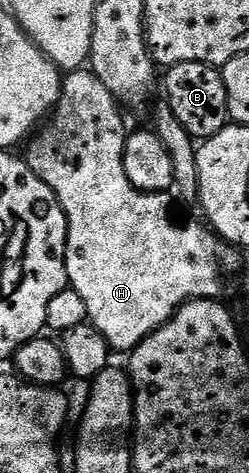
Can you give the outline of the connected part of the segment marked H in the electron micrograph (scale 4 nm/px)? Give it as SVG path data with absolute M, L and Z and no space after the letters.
M92 69L66 73L61 84L61 99L39 132L28 139L23 157L35 176L55 192L67 216L69 239L65 263L69 286L83 296L89 322L102 334L110 351L132 352L144 338L171 321L185 302L193 298L220 299L225 282L221 279L221 262L206 223L198 220L180 226L172 222L172 193L142 194L127 180L127 172L123 172L127 129L121 113L117 98L103 80L94 76Z

